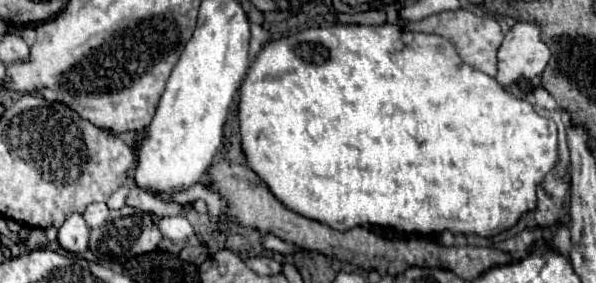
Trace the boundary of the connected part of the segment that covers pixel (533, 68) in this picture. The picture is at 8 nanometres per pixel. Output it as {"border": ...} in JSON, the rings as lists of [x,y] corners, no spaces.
{"border":[[[518,22],[506,34],[498,50],[498,74],[496,80],[508,88],[518,78],[532,80],[542,76],[550,62],[550,48],[542,40],[540,24]]]}

